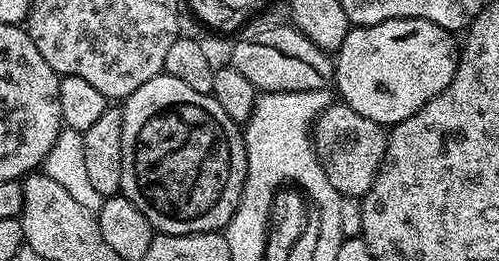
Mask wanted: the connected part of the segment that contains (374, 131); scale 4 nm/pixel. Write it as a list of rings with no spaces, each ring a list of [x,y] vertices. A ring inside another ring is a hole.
[[[332,103],[319,114],[313,126],[315,155],[340,197],[362,199],[373,187],[385,159],[387,134],[384,126],[373,123],[373,119],[365,119],[365,115],[357,115],[357,111],[342,103]]]

